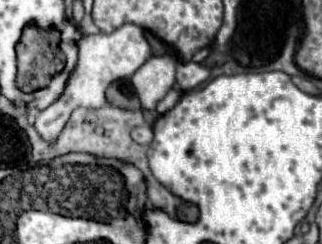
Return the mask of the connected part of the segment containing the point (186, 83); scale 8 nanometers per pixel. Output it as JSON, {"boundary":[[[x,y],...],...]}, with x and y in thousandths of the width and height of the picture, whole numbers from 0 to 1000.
{"boundary":[[[553,250],[553,283],[547,283],[547,332],[565,357],[565,373],[602,365],[621,340],[634,340],[646,324],[652,291],[646,275],[602,258],[602,250]]]}

